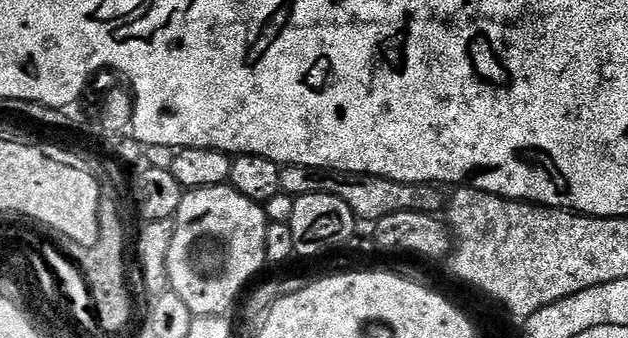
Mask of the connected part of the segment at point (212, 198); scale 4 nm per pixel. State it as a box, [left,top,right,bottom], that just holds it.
[168,184,269,316]

